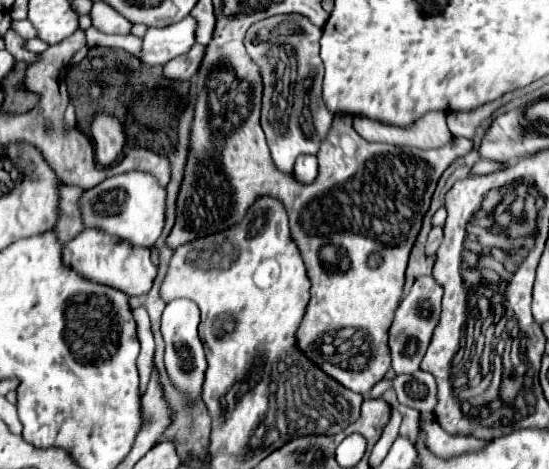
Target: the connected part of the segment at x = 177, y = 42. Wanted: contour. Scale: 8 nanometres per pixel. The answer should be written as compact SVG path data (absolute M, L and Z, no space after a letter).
M184 17L184 21L178 21L168 27L150 27L148 33L142 37L144 41L144 57L142 61L146 65L166 65L170 59L184 55L192 49L196 43L196 19Z

